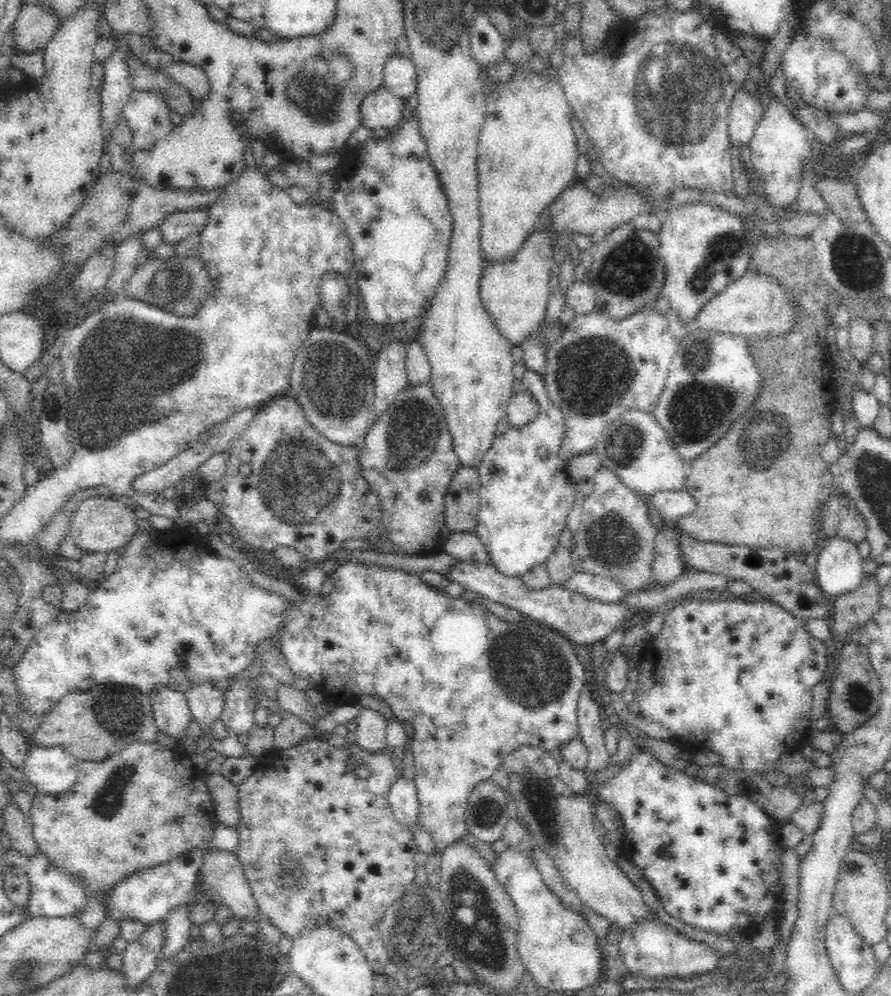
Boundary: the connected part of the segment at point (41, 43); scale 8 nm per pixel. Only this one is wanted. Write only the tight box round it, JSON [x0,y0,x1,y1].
[12,6,56,54]

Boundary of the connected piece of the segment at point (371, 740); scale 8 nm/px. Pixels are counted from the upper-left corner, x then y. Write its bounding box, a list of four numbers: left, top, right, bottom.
[354,708,388,754]

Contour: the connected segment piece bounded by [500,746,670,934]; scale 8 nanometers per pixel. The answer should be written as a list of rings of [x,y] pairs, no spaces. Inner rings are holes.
[[[520,746],[520,748],[516,748],[514,752],[510,752],[508,756],[506,756],[506,760],[500,764],[506,772],[508,772],[508,788],[506,788],[506,794],[508,796],[512,796],[514,800],[516,800],[516,812],[514,812],[514,816],[516,816],[516,820],[526,828],[526,832],[528,832],[528,836],[536,842],[536,846],[548,856],[548,858],[552,858],[552,862],[556,864],[556,868],[560,870],[560,874],[568,880],[568,884],[570,886],[574,886],[574,890],[578,892],[578,896],[582,898],[582,902],[592,910],[592,912],[596,912],[596,914],[600,914],[600,916],[604,916],[604,918],[608,918],[612,924],[616,924],[616,928],[620,928],[620,932],[624,932],[624,934],[628,934],[628,932],[632,932],[632,930],[636,930],[636,928],[640,928],[640,926],[644,926],[644,924],[662,924],[662,926],[668,926],[670,928],[670,924],[664,924],[660,918],[658,918],[658,912],[656,910],[652,910],[650,906],[646,906],[646,902],[644,902],[644,898],[642,898],[642,894],[640,894],[640,890],[630,882],[630,878],[626,878],[624,874],[622,874],[622,870],[616,866],[616,862],[612,862],[612,860],[608,860],[608,856],[606,856],[606,852],[604,852],[604,848],[606,848],[606,844],[602,842],[602,838],[600,838],[600,834],[596,834],[596,830],[594,830],[594,820],[596,820],[596,812],[594,812],[594,800],[588,796],[588,792],[576,792],[576,790],[572,790],[570,788],[570,784],[566,784],[564,782],[564,778],[560,776],[560,764],[558,764],[558,756],[552,752],[552,750],[544,750],[544,748],[538,748],[538,746]]]

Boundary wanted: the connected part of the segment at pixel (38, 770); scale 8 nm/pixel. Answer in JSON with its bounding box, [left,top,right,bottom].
[22,744,80,794]

